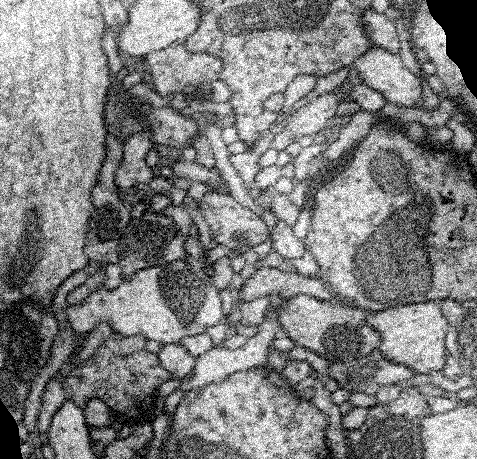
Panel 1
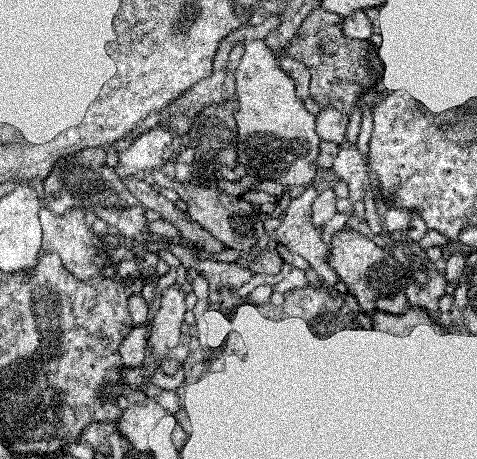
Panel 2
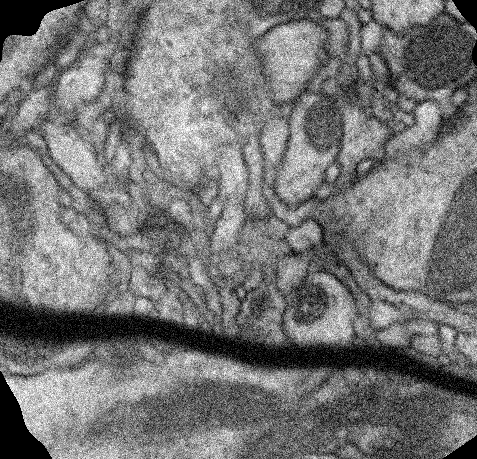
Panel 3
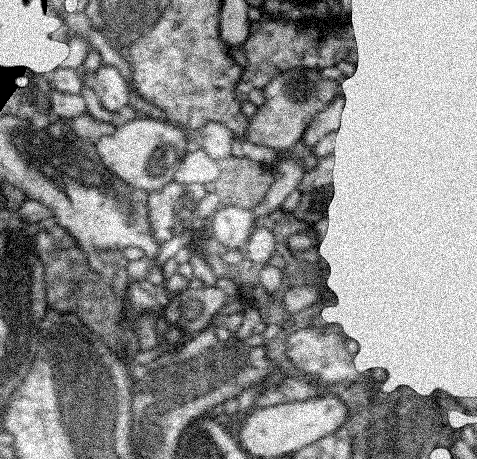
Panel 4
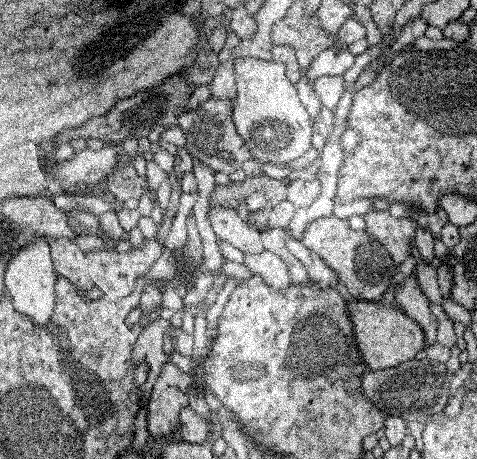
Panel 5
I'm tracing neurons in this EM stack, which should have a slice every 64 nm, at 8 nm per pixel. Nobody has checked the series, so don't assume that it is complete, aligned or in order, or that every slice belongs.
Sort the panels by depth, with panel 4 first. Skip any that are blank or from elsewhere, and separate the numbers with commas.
4, 3, 5, 1, 2

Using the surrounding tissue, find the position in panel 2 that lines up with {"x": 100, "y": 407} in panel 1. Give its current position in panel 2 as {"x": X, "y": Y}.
{"x": 346, "y": 33}

